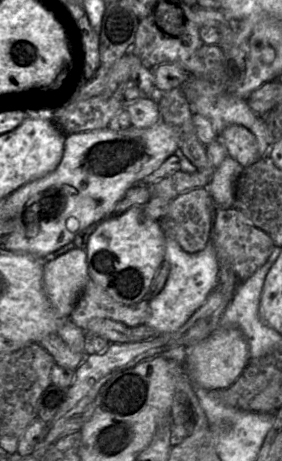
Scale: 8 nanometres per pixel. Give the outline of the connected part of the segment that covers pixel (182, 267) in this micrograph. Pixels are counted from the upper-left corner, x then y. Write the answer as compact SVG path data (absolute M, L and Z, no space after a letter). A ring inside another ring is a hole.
M166 235L165 242L164 260L169 264L169 275L161 292L149 300L151 315L142 324L155 329L159 335L176 332L193 316L218 286L220 271L217 249L211 240L196 253L183 251L171 235Z

